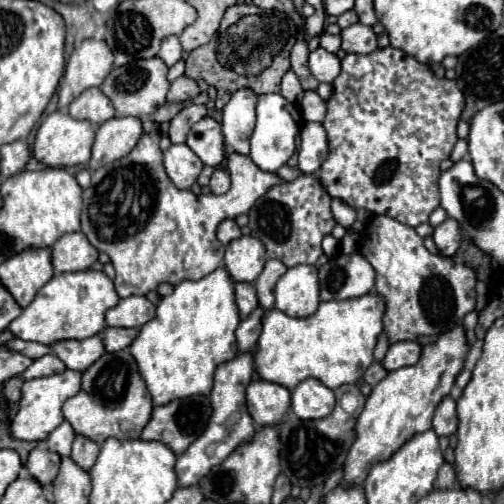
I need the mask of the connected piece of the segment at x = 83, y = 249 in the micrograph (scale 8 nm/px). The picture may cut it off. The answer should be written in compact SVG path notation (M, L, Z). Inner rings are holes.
M82 231L66 233L52 245L52 265L56 273L84 271L98 261L98 249Z

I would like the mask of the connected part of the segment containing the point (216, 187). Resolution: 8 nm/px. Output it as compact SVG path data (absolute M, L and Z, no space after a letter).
M216 169L216 171L212 173L212 177L210 177L210 189L212 189L212 193L216 193L216 195L226 193L226 191L230 189L230 175L228 175L228 171Z

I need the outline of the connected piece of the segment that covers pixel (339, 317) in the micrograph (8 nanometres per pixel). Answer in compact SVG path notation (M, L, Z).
M366 293L354 299L322 301L318 311L306 319L288 317L278 309L268 311L254 353L260 377L284 385L288 391L310 377L322 381L330 389L356 383L374 361L374 345L384 331L384 309L384 297Z

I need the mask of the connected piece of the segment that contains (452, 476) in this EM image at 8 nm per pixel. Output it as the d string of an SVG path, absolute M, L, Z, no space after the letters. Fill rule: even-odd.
M444 463L438 471L438 479L436 479L436 487L440 489L452 489L456 485L456 471L450 463Z

